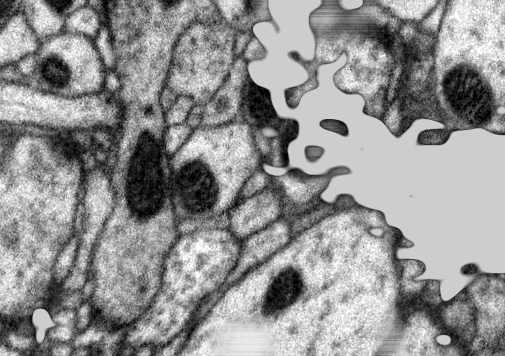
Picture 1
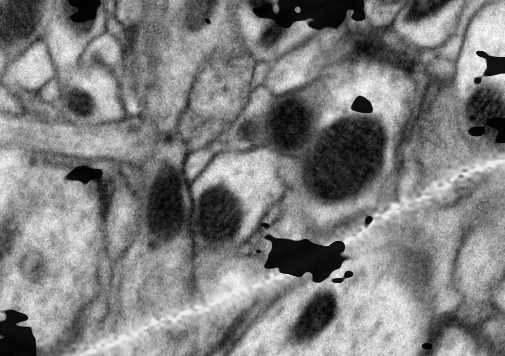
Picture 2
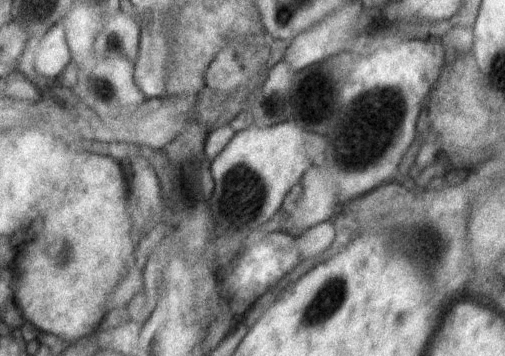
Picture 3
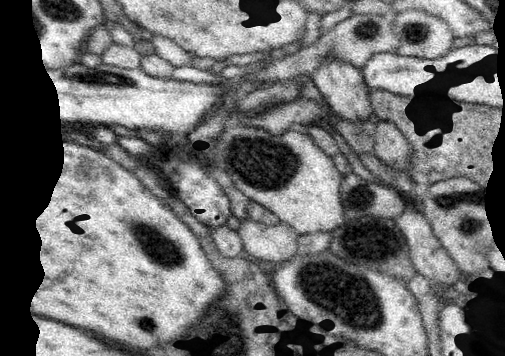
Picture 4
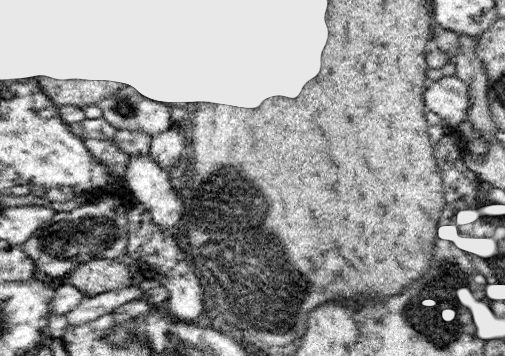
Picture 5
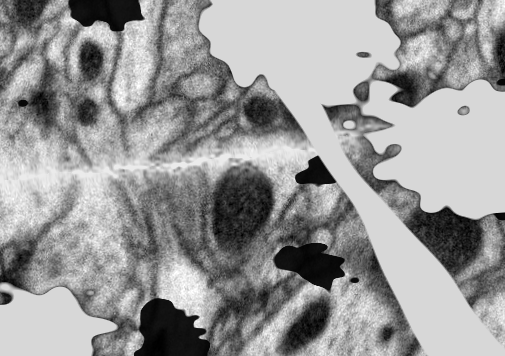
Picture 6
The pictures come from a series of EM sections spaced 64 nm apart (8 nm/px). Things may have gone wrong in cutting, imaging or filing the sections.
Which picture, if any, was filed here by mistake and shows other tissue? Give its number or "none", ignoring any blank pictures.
5

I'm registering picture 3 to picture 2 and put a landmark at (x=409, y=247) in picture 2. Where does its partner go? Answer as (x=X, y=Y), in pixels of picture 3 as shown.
(x=418, y=225)

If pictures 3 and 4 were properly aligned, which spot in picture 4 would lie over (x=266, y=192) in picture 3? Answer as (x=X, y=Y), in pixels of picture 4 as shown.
(x=271, y=187)

